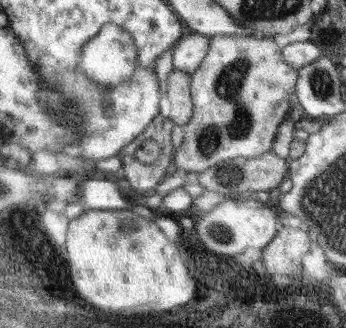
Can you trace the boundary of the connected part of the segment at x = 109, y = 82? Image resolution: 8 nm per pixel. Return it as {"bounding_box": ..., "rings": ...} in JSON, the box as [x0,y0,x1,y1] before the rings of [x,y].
{"bounding_box":[76,23,139,87],"rings":[[[107,23],[93,39],[84,44],[76,70],[86,74],[91,83],[101,84],[101,87],[119,87],[121,81],[127,81],[128,76],[136,72],[138,59],[139,52],[132,34],[118,24]]]}

